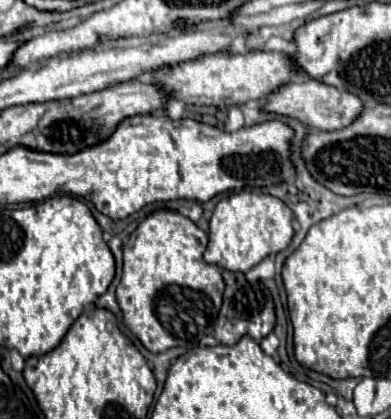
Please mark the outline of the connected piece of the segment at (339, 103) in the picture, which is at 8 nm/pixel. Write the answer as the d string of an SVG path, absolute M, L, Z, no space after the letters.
M305 78L301 82L291 82L281 86L277 92L273 92L269 96L269 104L265 106L265 110L281 114L281 116L291 116L301 120L303 124L311 126L311 128L319 128L319 130L339 130L349 126L351 122L355 122L361 112L363 112L363 102L359 96L347 92L347 90L337 90L335 86L329 86L321 80L313 80L313 78Z

